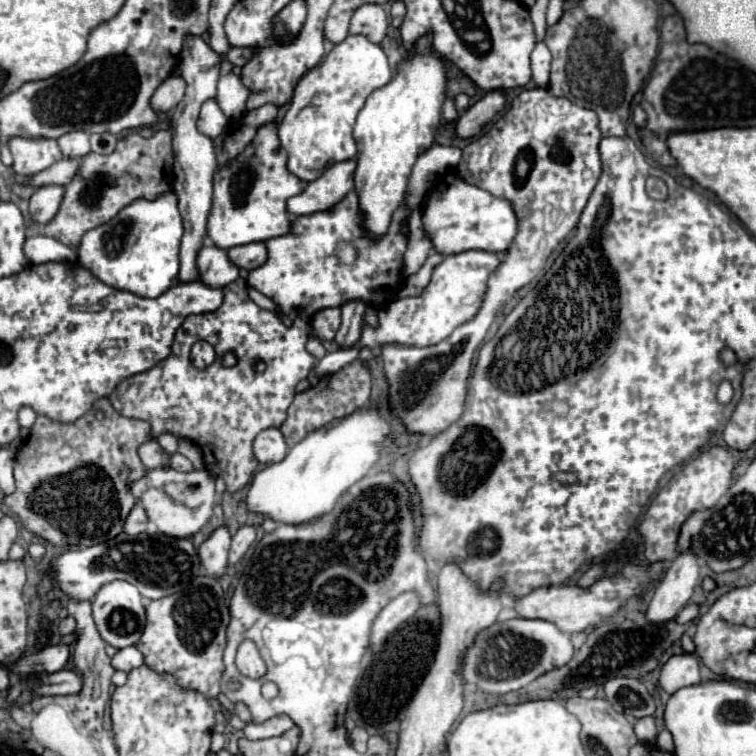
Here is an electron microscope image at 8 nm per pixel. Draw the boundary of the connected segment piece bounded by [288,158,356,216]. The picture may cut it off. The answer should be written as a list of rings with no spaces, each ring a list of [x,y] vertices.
[[[354,158],[332,164],[318,180],[308,182],[304,192],[288,200],[288,212],[302,216],[334,208],[354,188],[354,170]]]

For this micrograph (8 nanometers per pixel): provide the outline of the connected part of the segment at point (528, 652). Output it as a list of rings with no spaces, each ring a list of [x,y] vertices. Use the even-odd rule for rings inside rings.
[[[518,616],[478,632],[472,646],[468,646],[462,654],[460,676],[464,684],[476,684],[476,688],[484,694],[508,694],[524,688],[544,672],[564,666],[572,656],[574,646],[570,642],[570,634],[560,632],[552,622],[524,620]]]

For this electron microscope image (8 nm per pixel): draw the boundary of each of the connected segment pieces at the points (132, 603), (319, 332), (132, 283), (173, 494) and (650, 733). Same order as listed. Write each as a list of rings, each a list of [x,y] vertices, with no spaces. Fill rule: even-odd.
[[[114,580],[114,582],[102,586],[100,592],[92,598],[92,612],[94,612],[94,620],[96,620],[100,636],[110,646],[116,646],[116,648],[134,646],[144,632],[146,602],[134,584],[128,584],[124,580]]]
[[[324,308],[310,318],[310,334],[318,340],[332,340],[340,328],[340,308]]]
[[[168,190],[156,196],[156,200],[134,200],[110,222],[86,232],[78,246],[78,260],[112,288],[144,298],[156,298],[164,294],[178,276],[178,248],[182,234],[184,228],[178,212],[178,196],[174,190]]]
[[[156,468],[150,470],[142,480],[132,484],[132,492],[140,498],[150,522],[166,536],[172,538],[190,538],[196,534],[212,516],[212,508],[216,502],[214,476],[206,470],[200,472],[176,472],[172,468]]]
[[[644,716],[644,718],[636,720],[634,732],[636,732],[636,738],[638,738],[642,744],[654,744],[654,742],[656,742],[656,736],[658,736],[654,718],[652,718],[652,716]]]

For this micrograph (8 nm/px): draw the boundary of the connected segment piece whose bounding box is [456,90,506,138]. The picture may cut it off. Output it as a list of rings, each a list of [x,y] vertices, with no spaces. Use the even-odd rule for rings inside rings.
[[[492,90],[484,98],[480,98],[476,104],[472,104],[468,110],[462,112],[462,116],[456,122],[456,134],[460,138],[472,138],[482,132],[482,128],[504,110],[506,104],[506,92],[504,90]]]

